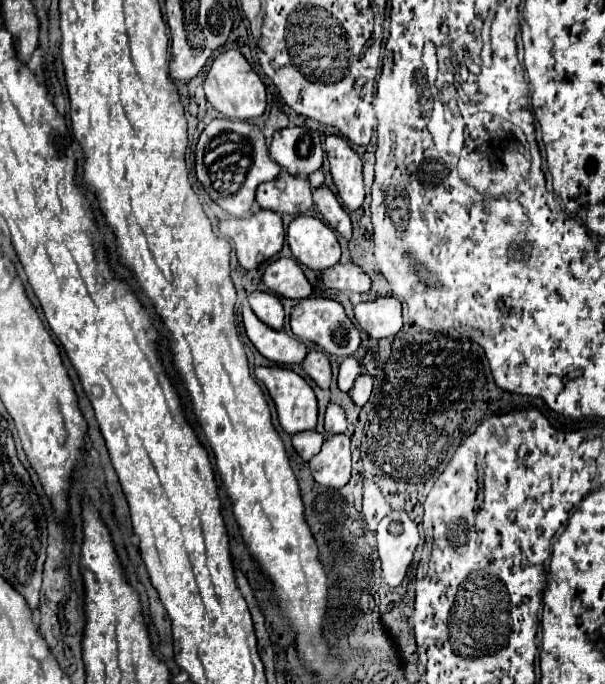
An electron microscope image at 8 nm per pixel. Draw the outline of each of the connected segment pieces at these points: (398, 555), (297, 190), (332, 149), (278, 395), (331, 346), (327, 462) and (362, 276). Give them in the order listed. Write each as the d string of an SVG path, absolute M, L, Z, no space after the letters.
M393 510L379 522L375 538L383 578L389 586L399 586L407 574L407 568L413 560L413 552L419 542L417 524L407 516L407 512Z
M281 172L273 182L265 182L257 188L257 204L277 214L303 214L313 206L311 184L307 178Z
M335 134L327 136L325 152L331 164L331 176L337 186L337 194L341 202L345 204L345 208L357 210L365 198L361 158L341 136Z
M257 366L255 368L255 378L267 386L275 406L277 406L277 416L281 422L281 428L287 430L289 434L293 432L303 432L303 430L313 430L317 424L317 400L315 392L311 386L293 370L287 370L283 366Z
M303 298L291 310L291 330L297 338L305 342L315 342L323 352L333 356L351 356L359 348L359 330L347 318L343 306L329 298Z
M333 434L323 442L317 456L309 460L315 482L327 488L343 488L351 478L351 440L347 434Z
M353 262L335 264L327 268L323 274L323 284L331 290L347 290L347 292L369 292L371 278Z

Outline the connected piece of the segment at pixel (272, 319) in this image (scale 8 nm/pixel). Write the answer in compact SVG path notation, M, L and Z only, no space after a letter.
M257 290L249 296L249 306L257 314L257 318L263 320L265 324L269 324L271 328L275 328L275 330L283 328L285 314L283 314L283 304L277 294Z

